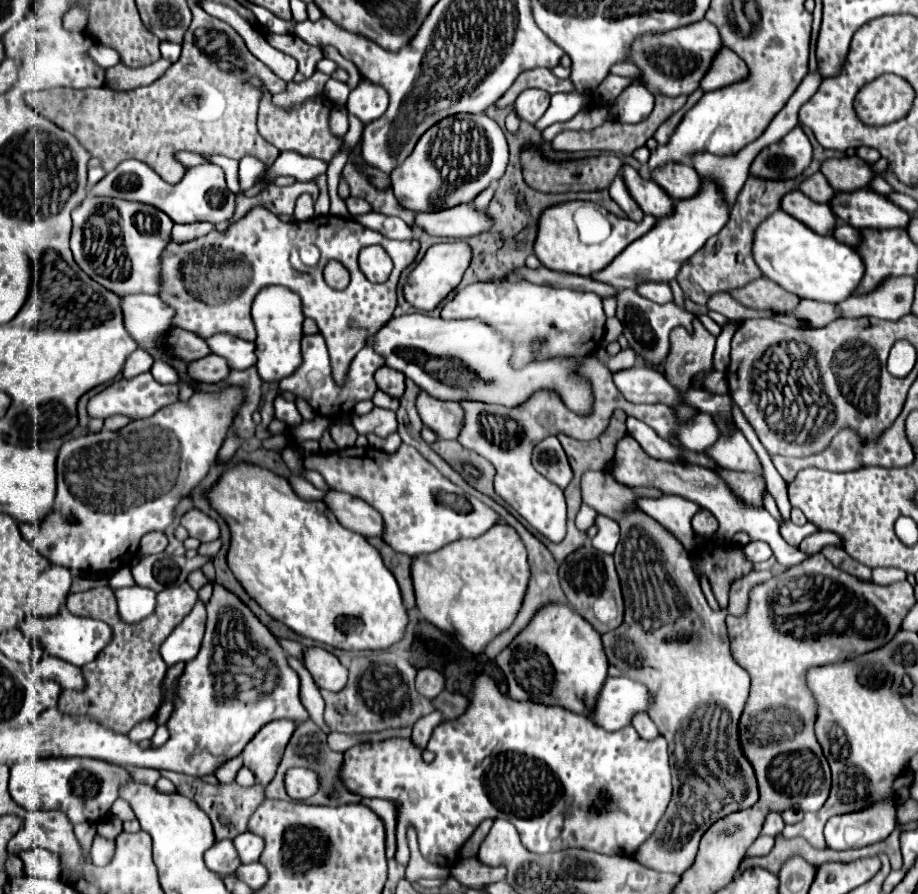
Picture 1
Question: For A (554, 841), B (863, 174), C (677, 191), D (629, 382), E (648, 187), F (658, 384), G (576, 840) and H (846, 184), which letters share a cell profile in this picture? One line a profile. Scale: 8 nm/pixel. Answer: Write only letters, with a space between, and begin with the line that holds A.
A G
B H
C
D F
E

